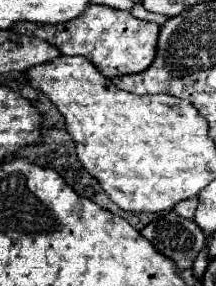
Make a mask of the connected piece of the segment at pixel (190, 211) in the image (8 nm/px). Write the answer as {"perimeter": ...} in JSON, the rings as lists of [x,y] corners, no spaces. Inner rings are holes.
{"perimeter":[[[191,198],[191,200],[185,200],[185,202],[179,202],[177,206],[175,206],[175,212],[179,214],[179,216],[183,216],[183,218],[193,218],[193,214],[195,214],[195,208],[197,208],[197,198]]]}

